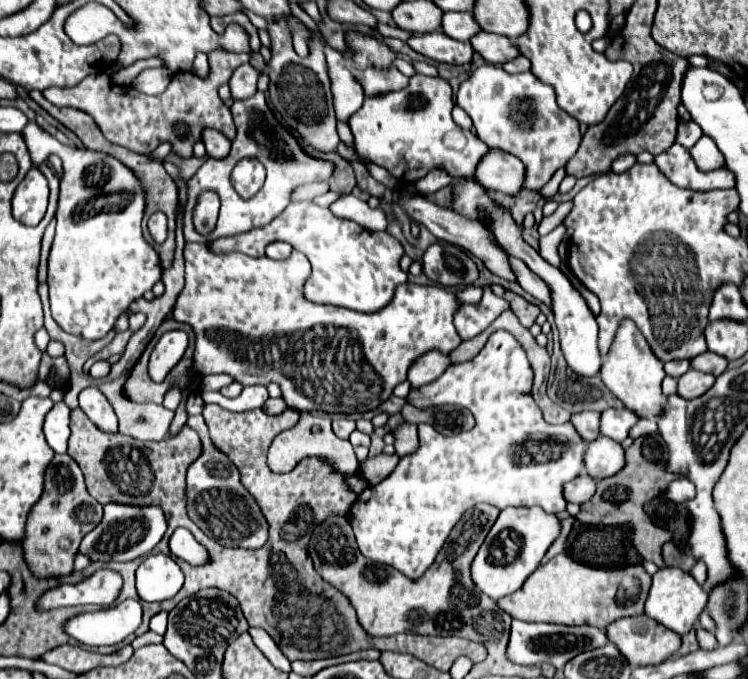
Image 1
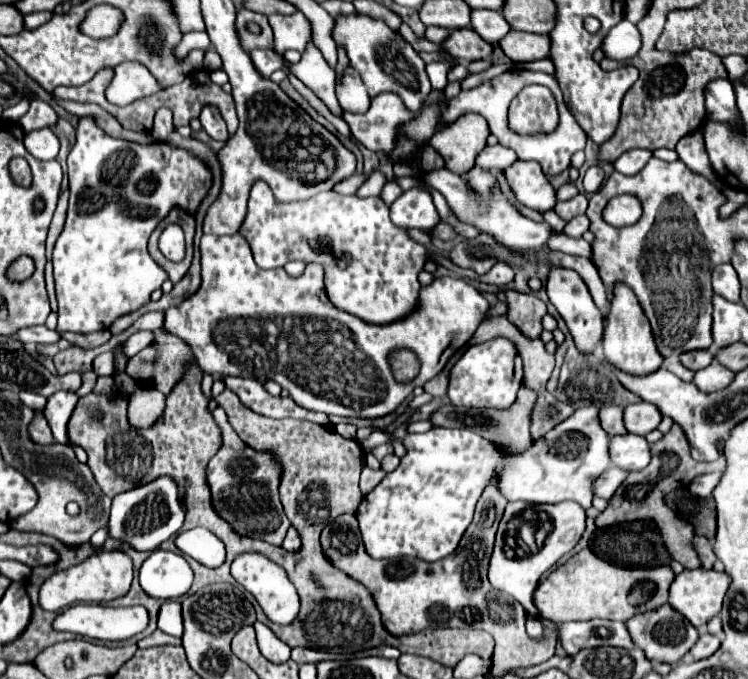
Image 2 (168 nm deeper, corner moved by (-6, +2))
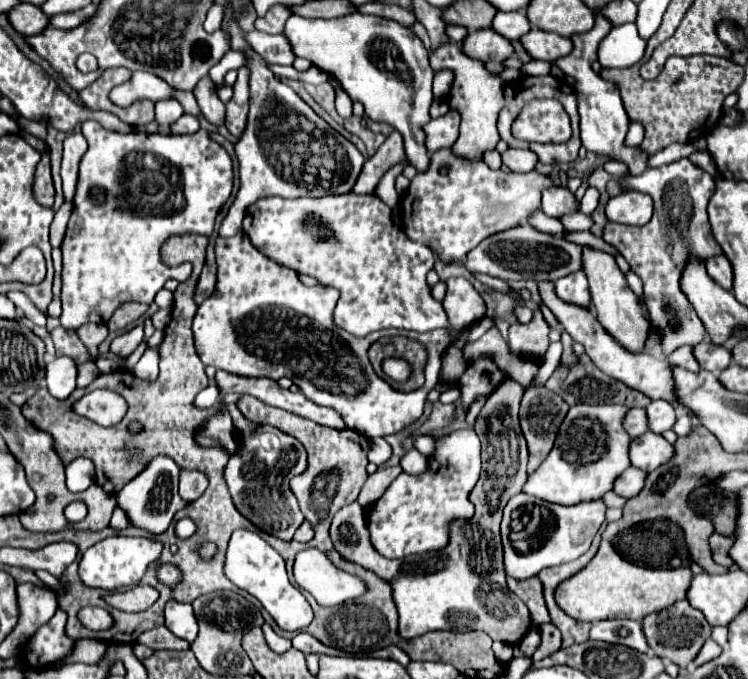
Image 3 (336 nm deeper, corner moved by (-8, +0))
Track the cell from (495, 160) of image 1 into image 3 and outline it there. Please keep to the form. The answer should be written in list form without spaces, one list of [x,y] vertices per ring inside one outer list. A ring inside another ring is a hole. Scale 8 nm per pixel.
[[[548,188],[542,194],[540,210],[548,216],[560,218],[566,212],[576,212],[578,204],[576,204],[574,194],[570,190],[566,190],[566,188]]]

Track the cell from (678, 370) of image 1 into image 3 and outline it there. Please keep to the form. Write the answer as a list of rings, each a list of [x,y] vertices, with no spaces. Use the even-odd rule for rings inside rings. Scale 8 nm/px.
[[[708,338],[704,342],[700,342],[698,346],[694,346],[694,356],[696,356],[700,368],[704,368],[708,372],[722,372],[732,362],[730,350],[726,350],[724,346],[712,344],[712,340],[708,340]]]

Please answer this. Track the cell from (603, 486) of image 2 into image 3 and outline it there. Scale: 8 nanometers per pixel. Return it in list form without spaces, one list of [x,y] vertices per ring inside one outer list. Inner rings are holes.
[[[630,466],[628,470],[624,470],[624,474],[620,474],[620,478],[616,478],[616,484],[612,490],[622,498],[632,498],[642,490],[644,478],[646,474],[642,470],[636,470]]]

